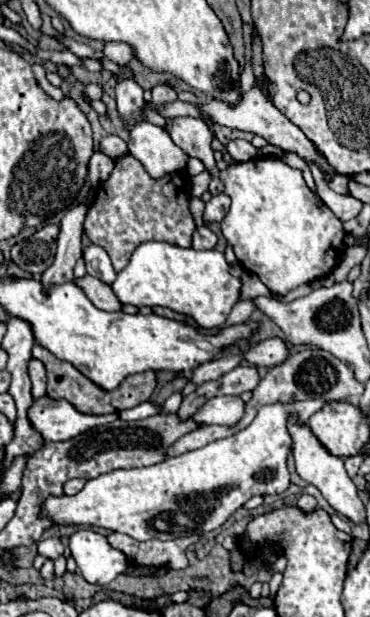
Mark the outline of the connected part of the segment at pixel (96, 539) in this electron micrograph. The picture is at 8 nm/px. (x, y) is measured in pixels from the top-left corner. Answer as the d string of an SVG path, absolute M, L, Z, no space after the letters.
M82 528L70 536L70 552L78 564L78 572L90 584L108 584L128 568L126 556L114 550L106 536L92 528Z

